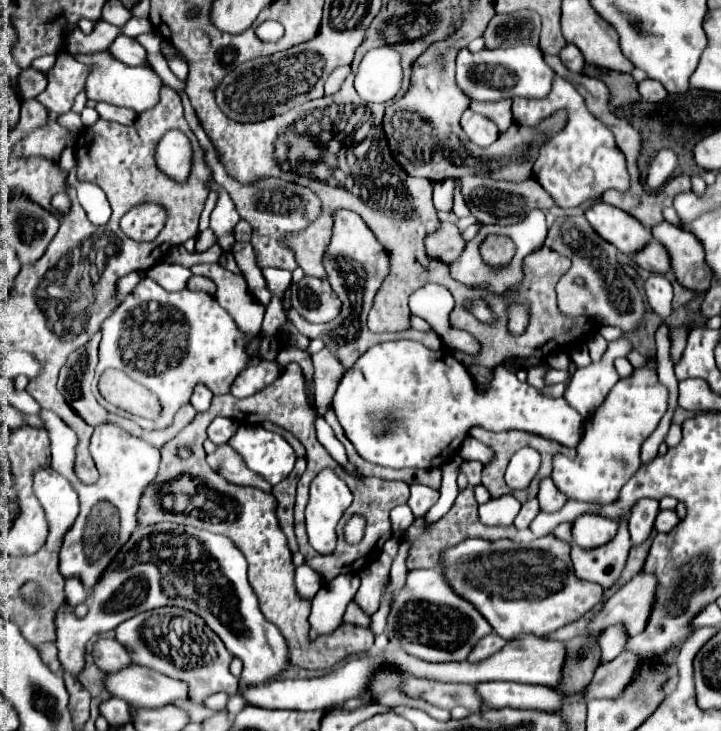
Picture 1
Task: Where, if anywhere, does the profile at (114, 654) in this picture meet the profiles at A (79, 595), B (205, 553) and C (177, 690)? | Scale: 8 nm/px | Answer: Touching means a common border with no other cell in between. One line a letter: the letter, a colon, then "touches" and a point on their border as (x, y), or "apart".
A: apart
B: touches (92, 641)
C: touches (119, 671)

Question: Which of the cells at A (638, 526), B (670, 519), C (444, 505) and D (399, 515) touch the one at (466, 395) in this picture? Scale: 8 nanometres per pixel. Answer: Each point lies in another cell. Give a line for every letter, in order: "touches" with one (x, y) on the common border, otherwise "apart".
A: apart
B: apart
C: touches (449, 460)
D: apart

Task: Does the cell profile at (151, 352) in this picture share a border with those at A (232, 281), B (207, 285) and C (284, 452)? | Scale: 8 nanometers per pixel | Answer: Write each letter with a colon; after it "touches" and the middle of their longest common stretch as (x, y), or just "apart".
A: touches (231, 315)
B: touches (200, 290)
C: apart

